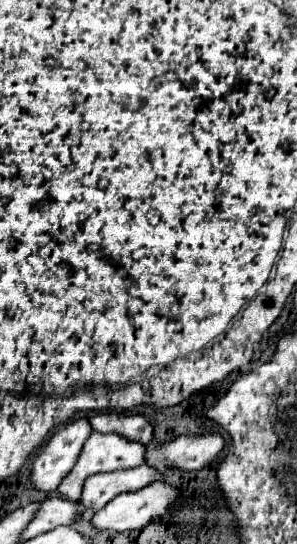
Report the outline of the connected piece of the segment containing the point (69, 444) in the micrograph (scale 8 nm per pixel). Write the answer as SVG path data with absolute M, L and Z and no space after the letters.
M81 417L61 431L57 431L49 443L39 451L37 459L31 465L33 485L41 491L55 491L63 481L63 475L75 467L83 443L93 433L89 419Z

